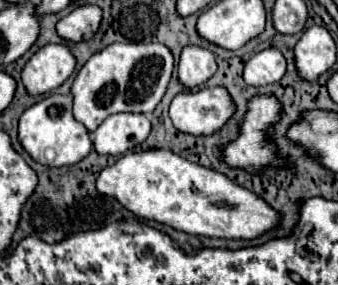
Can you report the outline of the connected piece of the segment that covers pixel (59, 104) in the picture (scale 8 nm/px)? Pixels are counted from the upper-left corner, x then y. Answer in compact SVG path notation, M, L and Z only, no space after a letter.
M49 94L31 108L27 108L19 118L19 140L21 146L31 154L33 160L47 166L71 166L83 160L91 148L89 130L73 116L73 96L71 94Z

